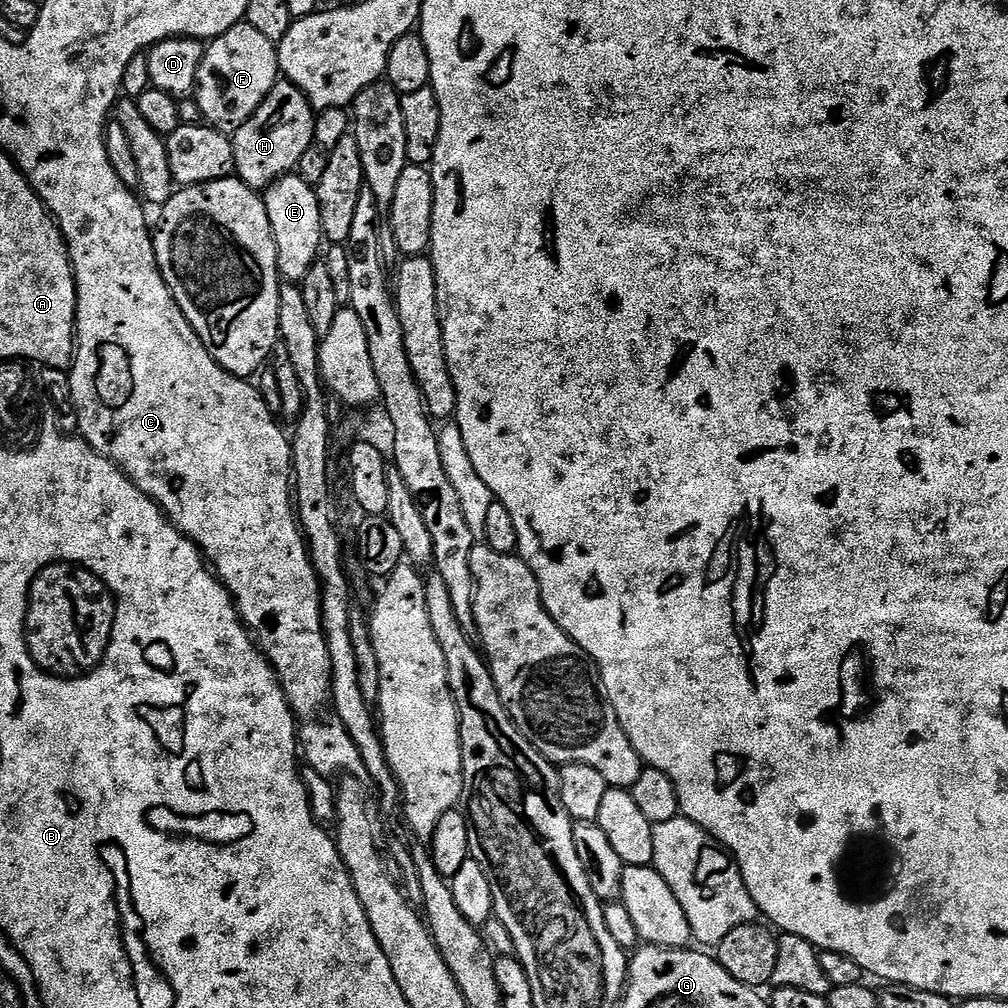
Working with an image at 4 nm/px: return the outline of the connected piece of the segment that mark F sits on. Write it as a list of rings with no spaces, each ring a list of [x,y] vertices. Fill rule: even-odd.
[[[247,22],[234,25],[205,47],[202,66],[198,66],[194,99],[201,117],[217,130],[241,128],[254,110],[258,110],[266,94],[270,94],[279,72],[278,48],[274,41],[258,34]]]

